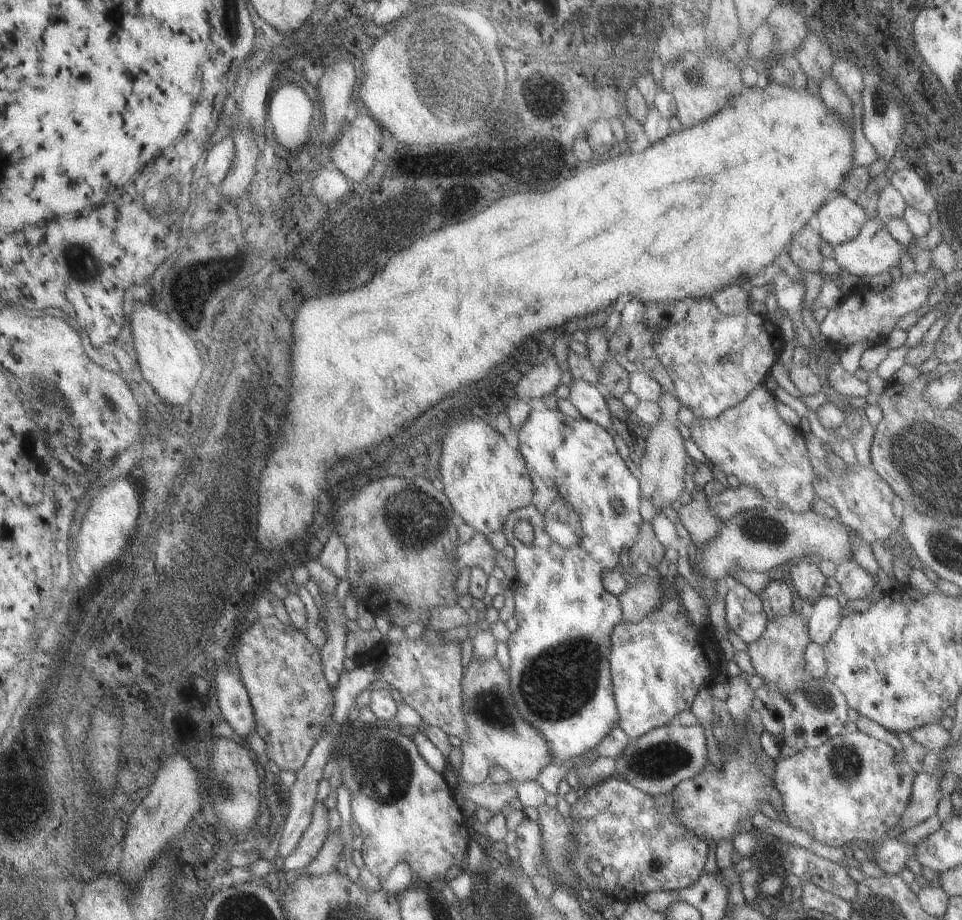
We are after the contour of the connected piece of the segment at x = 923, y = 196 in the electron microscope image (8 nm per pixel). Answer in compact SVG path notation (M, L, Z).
M896 170L889 180L890 186L893 186L905 202L906 206L911 206L919 212L926 213L935 208L931 194L927 192L927 186L923 184L923 180L911 172L911 170Z

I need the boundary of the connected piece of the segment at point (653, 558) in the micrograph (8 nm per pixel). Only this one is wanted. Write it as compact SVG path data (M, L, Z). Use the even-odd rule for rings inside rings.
M641 522L634 543L628 550L628 560L631 562L631 566L635 560L643 558L643 562L647 562L649 568L655 568L663 560L663 552L664 548L657 542L651 525L648 522Z

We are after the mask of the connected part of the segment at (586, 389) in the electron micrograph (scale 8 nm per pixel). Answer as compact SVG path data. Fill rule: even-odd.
M572 379L569 385L569 402L577 412L597 426L610 429L610 414L606 407L605 393L598 384L591 384L581 379Z

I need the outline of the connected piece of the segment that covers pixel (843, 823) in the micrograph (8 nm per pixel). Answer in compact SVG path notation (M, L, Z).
M855 731L838 735L817 747L806 747L789 758L776 758L773 766L773 786L783 803L783 812L792 827L800 828L815 840L829 847L841 847L853 842L874 842L887 830L897 826L899 816L911 800L913 770L887 744Z

